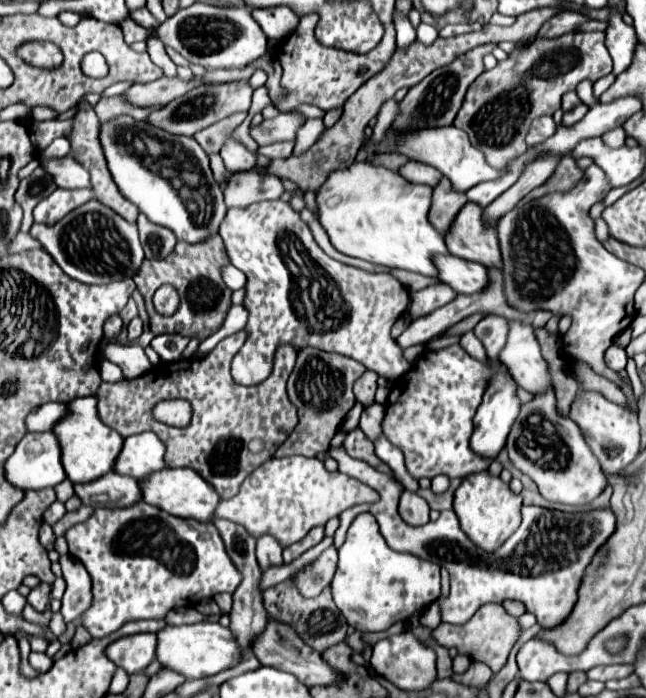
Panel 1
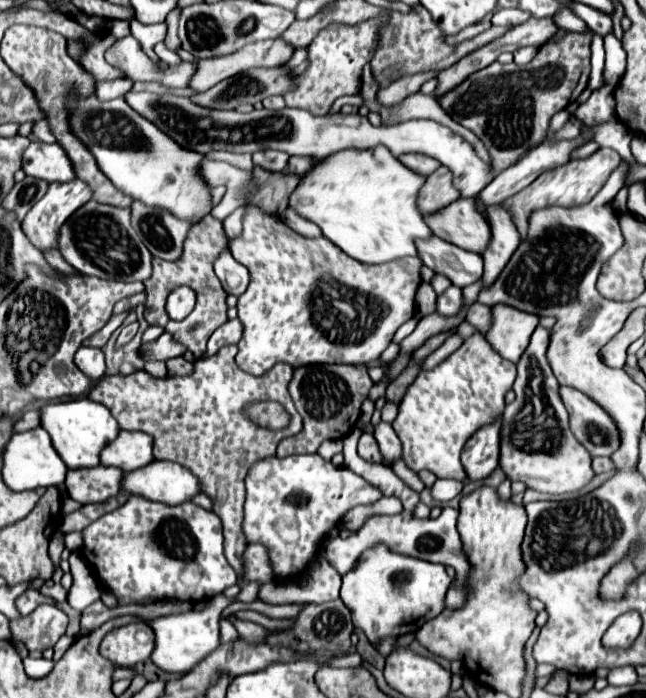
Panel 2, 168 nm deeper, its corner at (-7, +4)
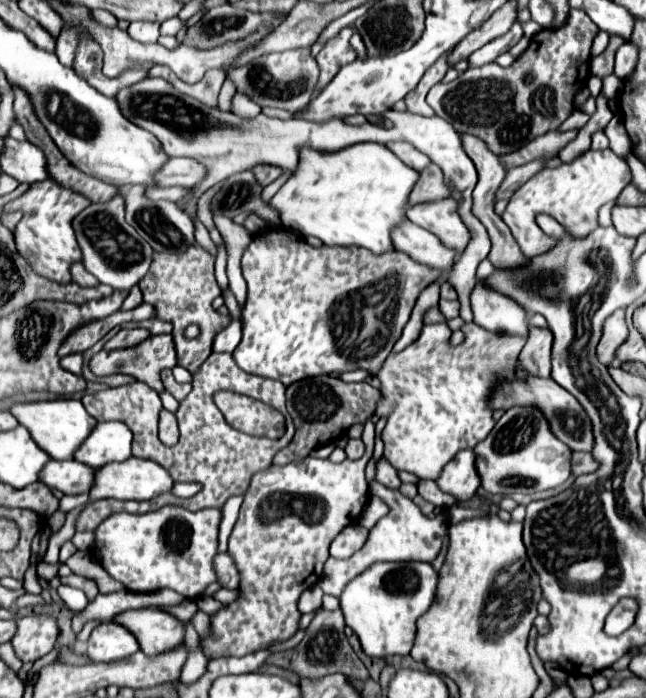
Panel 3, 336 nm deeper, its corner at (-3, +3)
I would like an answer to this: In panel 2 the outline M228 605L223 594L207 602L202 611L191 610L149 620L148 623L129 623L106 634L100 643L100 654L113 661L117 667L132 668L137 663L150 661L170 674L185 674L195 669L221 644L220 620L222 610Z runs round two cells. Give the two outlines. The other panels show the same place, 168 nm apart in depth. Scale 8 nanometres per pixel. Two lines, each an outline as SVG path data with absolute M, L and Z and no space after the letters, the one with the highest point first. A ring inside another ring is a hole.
M218 594L207 602L207 606L202 611L185 611L149 620L156 643L150 662L155 663L168 674L181 675L195 669L221 644L220 616L227 605L227 598L223 594Z
M129 623L124 627L119 627L106 634L100 643L100 654L106 660L113 661L117 667L132 668L137 663L145 663L151 660L152 653L155 649L155 634L149 623Z

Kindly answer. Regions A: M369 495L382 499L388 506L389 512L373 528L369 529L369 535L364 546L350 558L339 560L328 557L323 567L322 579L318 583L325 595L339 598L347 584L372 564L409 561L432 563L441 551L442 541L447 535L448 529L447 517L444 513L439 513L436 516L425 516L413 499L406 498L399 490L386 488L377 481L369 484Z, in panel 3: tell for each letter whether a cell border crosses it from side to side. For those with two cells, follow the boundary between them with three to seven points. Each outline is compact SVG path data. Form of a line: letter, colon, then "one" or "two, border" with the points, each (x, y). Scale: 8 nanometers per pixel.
A: one

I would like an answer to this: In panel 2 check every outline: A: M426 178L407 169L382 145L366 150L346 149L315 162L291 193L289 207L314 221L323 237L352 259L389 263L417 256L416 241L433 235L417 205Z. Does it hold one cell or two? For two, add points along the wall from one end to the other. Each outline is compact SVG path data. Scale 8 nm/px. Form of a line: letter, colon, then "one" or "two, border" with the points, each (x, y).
A: one

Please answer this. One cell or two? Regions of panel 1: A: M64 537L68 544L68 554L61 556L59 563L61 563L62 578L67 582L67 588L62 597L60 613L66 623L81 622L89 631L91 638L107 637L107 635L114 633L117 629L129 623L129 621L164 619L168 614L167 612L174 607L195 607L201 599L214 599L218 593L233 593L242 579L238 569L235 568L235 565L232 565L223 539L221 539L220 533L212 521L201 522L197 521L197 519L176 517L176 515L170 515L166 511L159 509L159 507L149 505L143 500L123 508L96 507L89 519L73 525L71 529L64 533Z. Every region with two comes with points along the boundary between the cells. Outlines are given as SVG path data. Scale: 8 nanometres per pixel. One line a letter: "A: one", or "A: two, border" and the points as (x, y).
A: two, border (68, 554), (70, 553), (84, 566), (91, 583), (91, 603), (79, 618), (79, 621)

